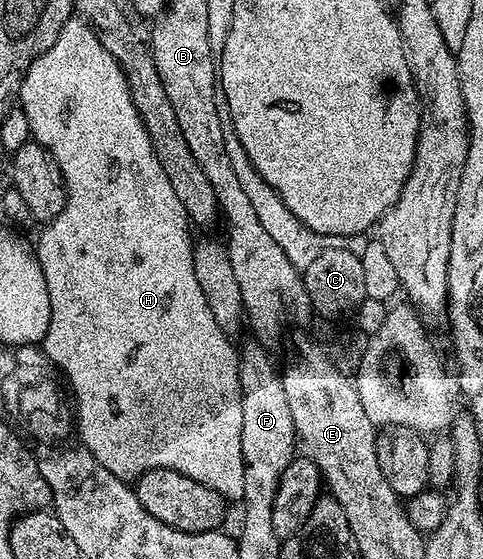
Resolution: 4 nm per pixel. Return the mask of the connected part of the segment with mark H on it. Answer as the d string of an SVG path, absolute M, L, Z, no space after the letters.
M71 17L63 25L61 32L75 35L77 41L77 57L79 57L79 99L81 99L81 115L65 115L65 123L57 123L57 131L49 131L49 123L33 121L30 125L32 142L43 145L57 160L61 174L65 176L65 204L63 213L50 223L44 224L42 233L35 239L35 250L39 257L39 265L43 269L43 277L47 279L47 293L51 299L51 323L47 325L47 333L43 344L43 355L50 359L63 374L69 378L71 399L75 404L75 427L81 431L80 442L93 454L95 461L103 465L111 473L126 481L136 480L138 475L160 467L174 467L179 473L194 479L196 483L215 489L226 501L241 499L245 486L245 462L241 438L243 437L243 401L239 389L239 351L232 347L230 336L215 325L215 317L207 305L207 297L203 297L203 289L199 289L199 281L195 281L195 265L193 264L193 244L189 239L191 224L183 205L179 205L179 197L175 197L175 189L171 189L171 181L167 181L167 173L159 165L155 157L155 149L151 149L151 141L147 137L147 129L143 129L143 121L131 101L131 93L127 89L127 81L123 69L103 49L99 37L80 17Z

